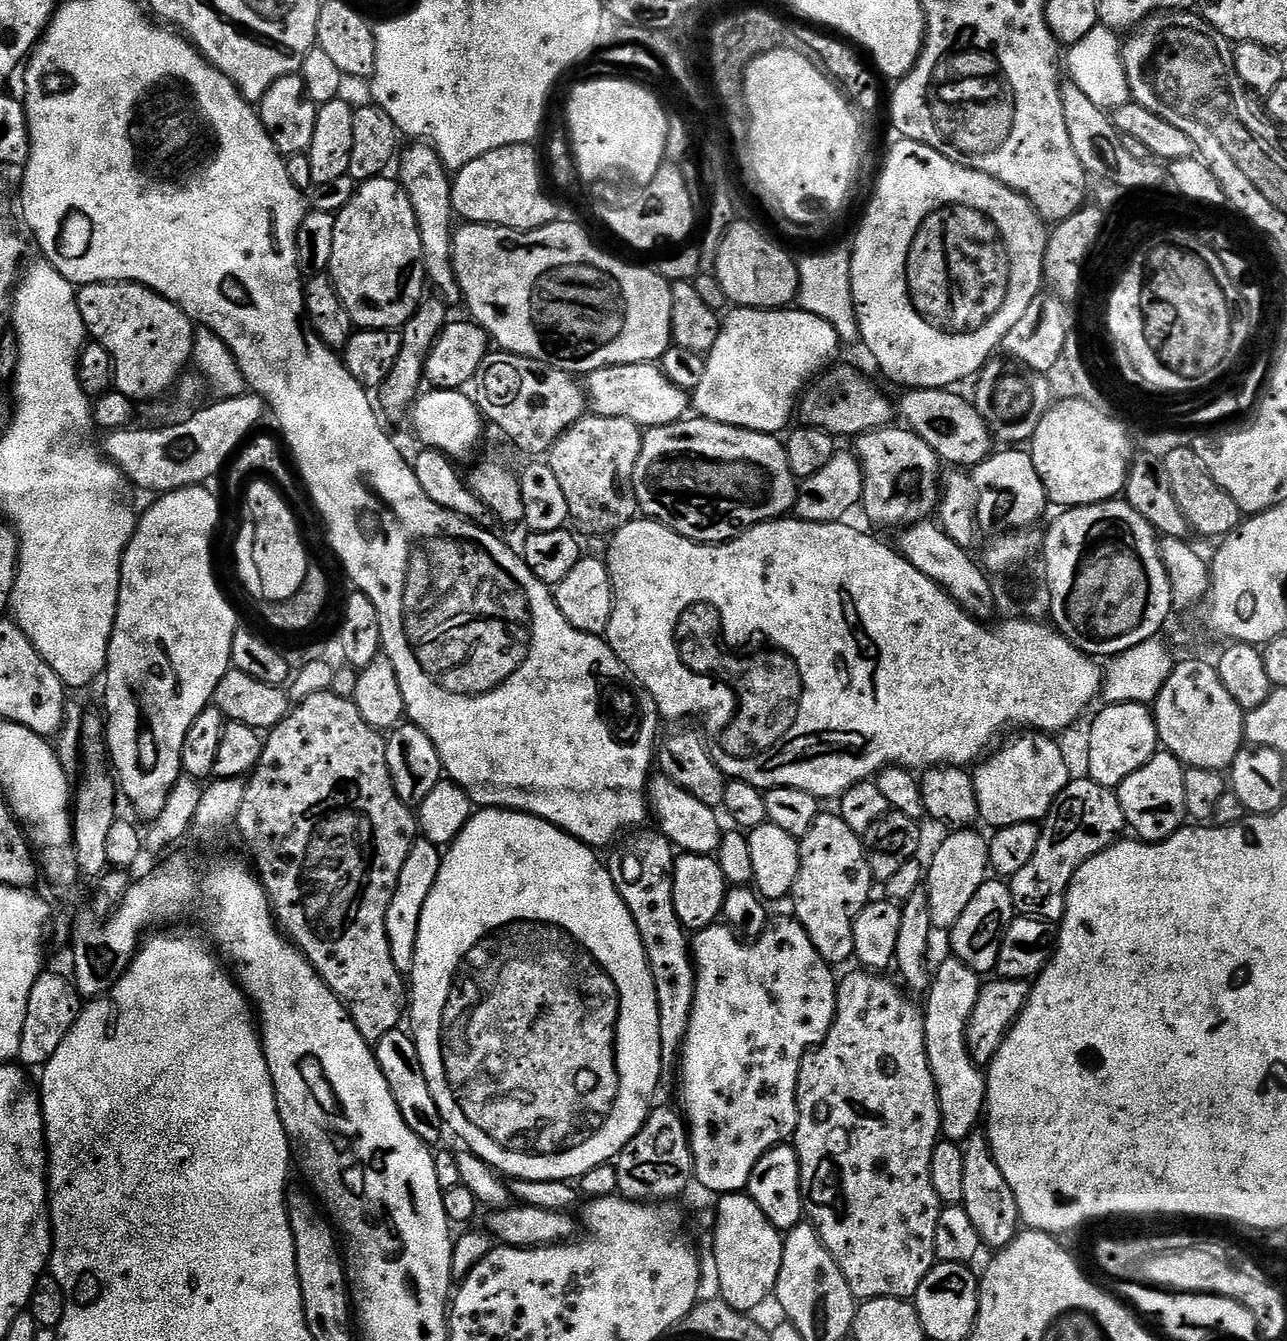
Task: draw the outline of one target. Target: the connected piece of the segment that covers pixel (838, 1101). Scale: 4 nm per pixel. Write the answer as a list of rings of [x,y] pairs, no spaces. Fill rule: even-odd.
[[[872,970],[859,971],[850,973],[845,980],[841,979],[837,983],[836,1016],[827,1025],[818,1047],[809,1051],[800,1064],[796,1083],[794,1133],[796,1157],[800,1159],[800,1193],[804,1203],[804,1216],[820,1235],[820,1241],[826,1246],[826,1250],[830,1250],[834,1262],[838,1262],[838,1270],[842,1270],[857,1301],[863,1302],[874,1298],[898,1298],[911,1301],[916,1295],[918,1286],[922,1286],[922,1278],[926,1278],[926,1274],[930,1274],[930,1270],[938,1263],[934,1250],[934,1230],[938,1230],[942,1205],[938,1194],[934,1194],[934,1182],[930,1182],[930,1158],[941,1139],[940,1103],[936,1097],[936,1083],[926,1054],[924,1014],[921,1005],[907,1000],[912,998],[905,995],[899,983],[891,984],[884,977],[887,975],[877,974]]]

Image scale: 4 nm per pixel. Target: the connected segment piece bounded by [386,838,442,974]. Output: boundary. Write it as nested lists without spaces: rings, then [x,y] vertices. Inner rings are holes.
[[[417,838],[412,841],[410,854],[406,854],[402,874],[398,874],[398,886],[386,910],[386,934],[390,942],[390,958],[394,958],[394,966],[398,966],[401,974],[411,973],[414,966],[414,950],[418,942],[418,926],[422,922],[422,906],[426,906],[426,898],[430,898],[434,882],[438,882],[441,859],[442,852],[437,845],[429,840]]]

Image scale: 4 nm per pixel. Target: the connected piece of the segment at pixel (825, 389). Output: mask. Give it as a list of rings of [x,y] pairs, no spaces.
[[[840,367],[828,368],[799,397],[799,423],[810,428],[820,428],[833,438],[841,438],[840,436],[855,438],[861,436],[863,432],[873,432],[879,428],[889,427],[893,423],[893,401],[891,404],[858,369]]]

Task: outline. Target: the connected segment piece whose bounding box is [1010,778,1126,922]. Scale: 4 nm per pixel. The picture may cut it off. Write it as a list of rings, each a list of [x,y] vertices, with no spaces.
[[[1087,778],[1069,779],[1068,785],[1062,790],[1062,794],[1058,794],[1058,798],[1052,804],[1052,809],[1048,811],[1042,821],[1040,837],[1034,846],[1034,858],[1030,858],[1030,862],[1026,862],[1026,866],[1022,866],[1022,870],[1018,870],[1018,874],[1014,874],[1010,878],[1013,909],[1021,916],[1033,916],[1036,920],[1049,922],[1063,920],[1066,894],[1076,871],[1087,860],[1094,858],[1094,854],[1098,854],[1116,843],[1118,837],[1123,833],[1120,831],[1125,831],[1125,828],[1122,806],[1113,789],[1104,788]]]

